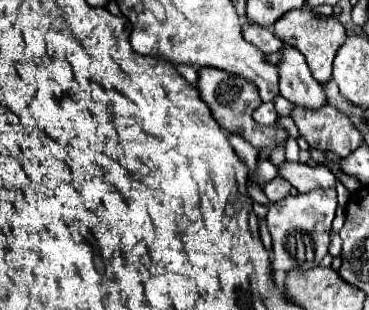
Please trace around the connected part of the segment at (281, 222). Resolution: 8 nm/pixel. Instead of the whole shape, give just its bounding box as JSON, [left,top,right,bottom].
[248,180,338,270]

